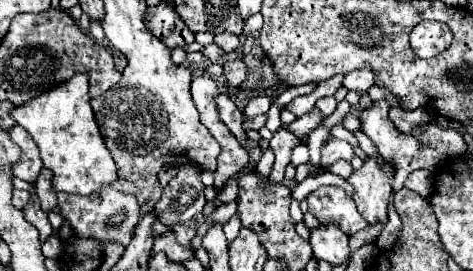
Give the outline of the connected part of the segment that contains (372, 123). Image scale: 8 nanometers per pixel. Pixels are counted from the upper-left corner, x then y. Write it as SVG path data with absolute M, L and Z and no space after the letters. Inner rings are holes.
M382 98L382 100L376 100L372 102L372 108L366 108L360 112L360 128L362 132L376 144L378 152L382 154L384 160L392 162L396 166L396 176L394 176L394 190L400 190L404 188L404 182L408 178L408 174L412 174L414 170L430 170L430 172L436 172L442 164L444 164L444 158L434 150L434 148L426 148L426 150L420 150L416 138L412 138L410 134L404 134L404 132L398 132L396 126L392 124L392 120L388 118L388 110L390 110L390 104Z

